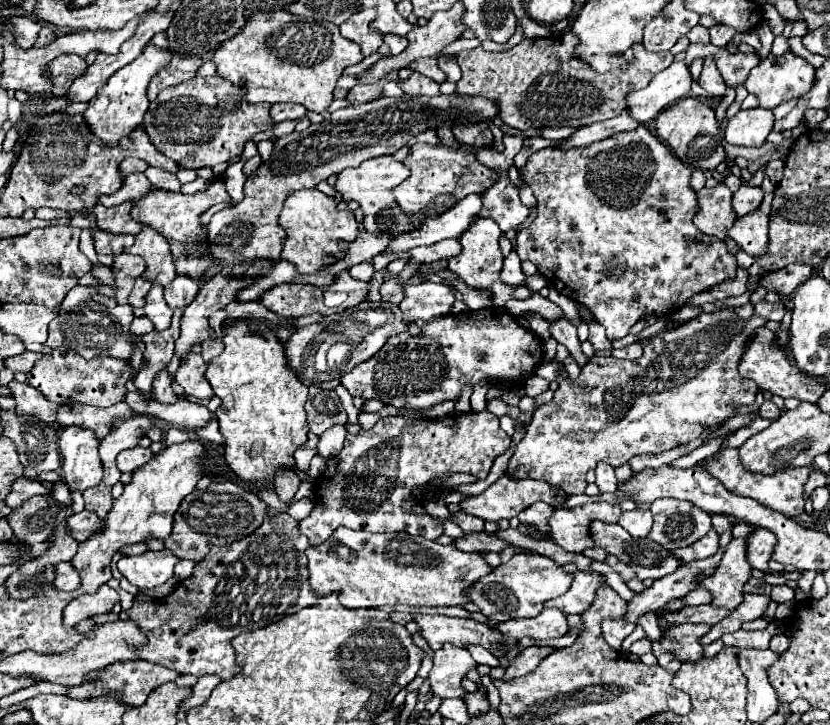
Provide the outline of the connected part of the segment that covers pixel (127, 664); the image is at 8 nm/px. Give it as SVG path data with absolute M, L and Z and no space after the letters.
M124 661L124 663L118 663L118 665L110 665L110 669L102 669L102 673L94 673L94 677L90 677L90 681L84 681L78 687L70 687L68 697L86 699L86 697L98 697L98 695L118 695L128 705L138 707L138 705L142 705L148 699L148 695L156 687L160 687L166 681L174 681L178 675L180 675L178 671L162 667L162 665L156 665L156 663L148 663L148 661Z

